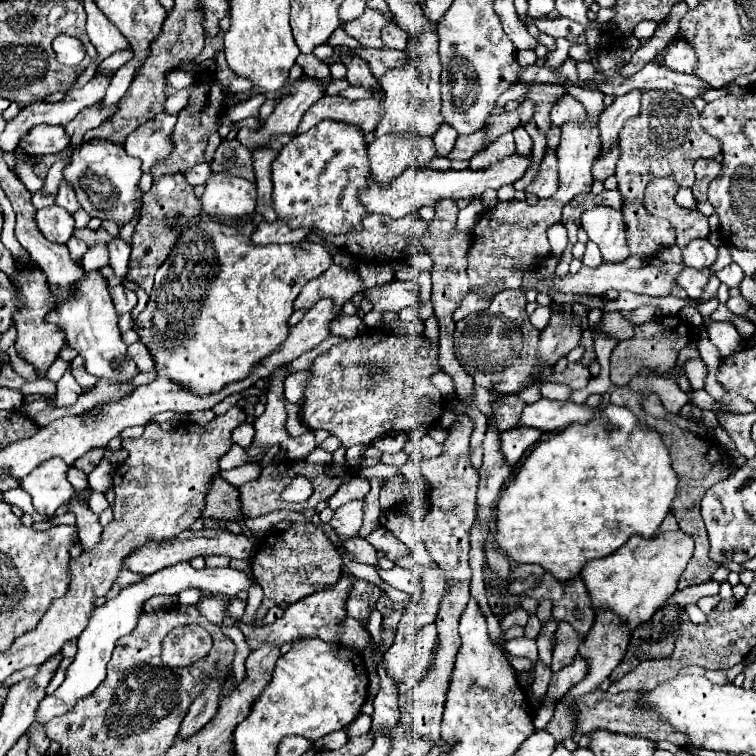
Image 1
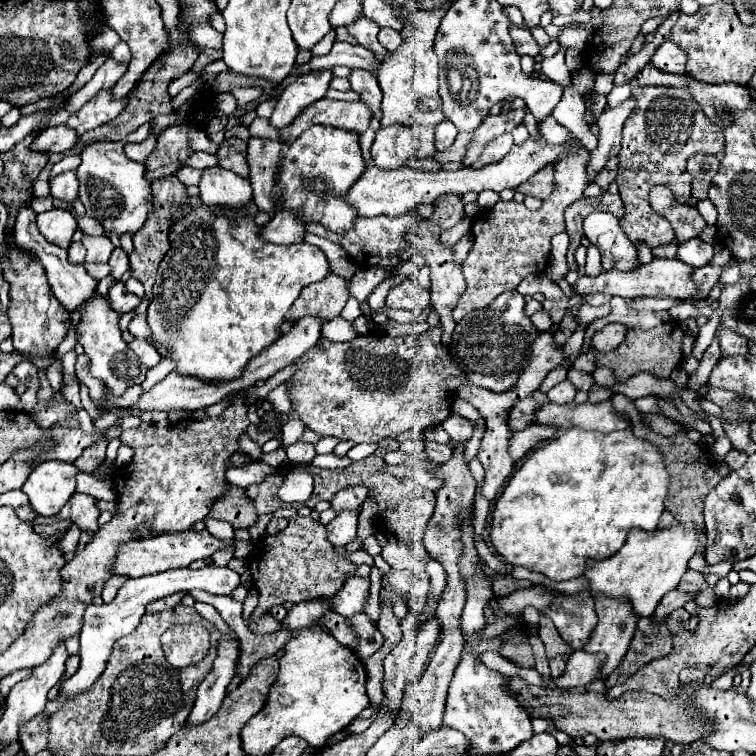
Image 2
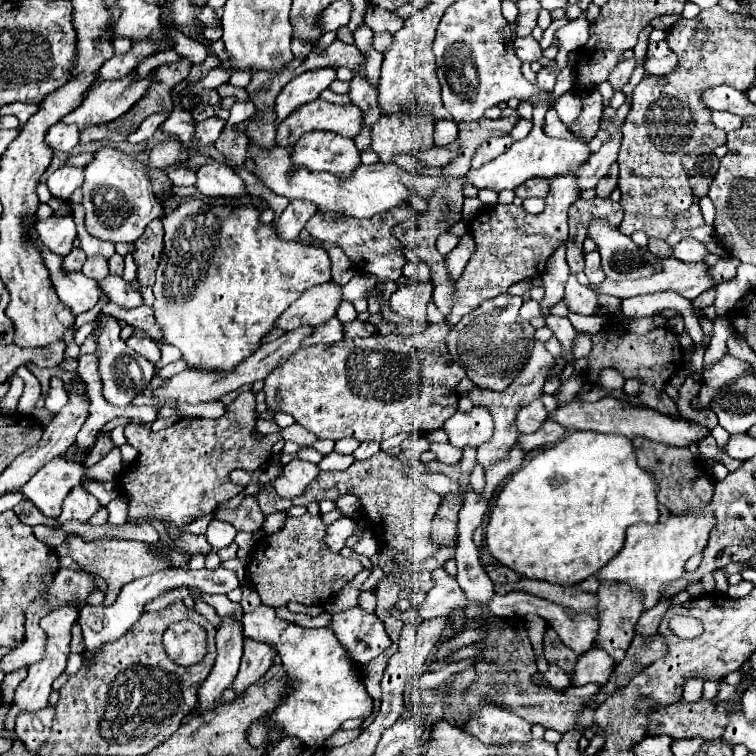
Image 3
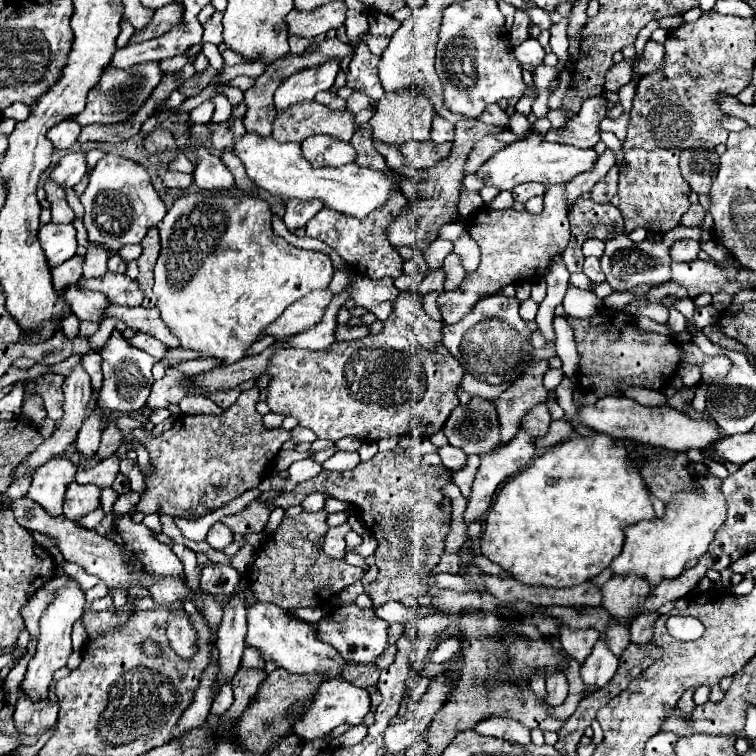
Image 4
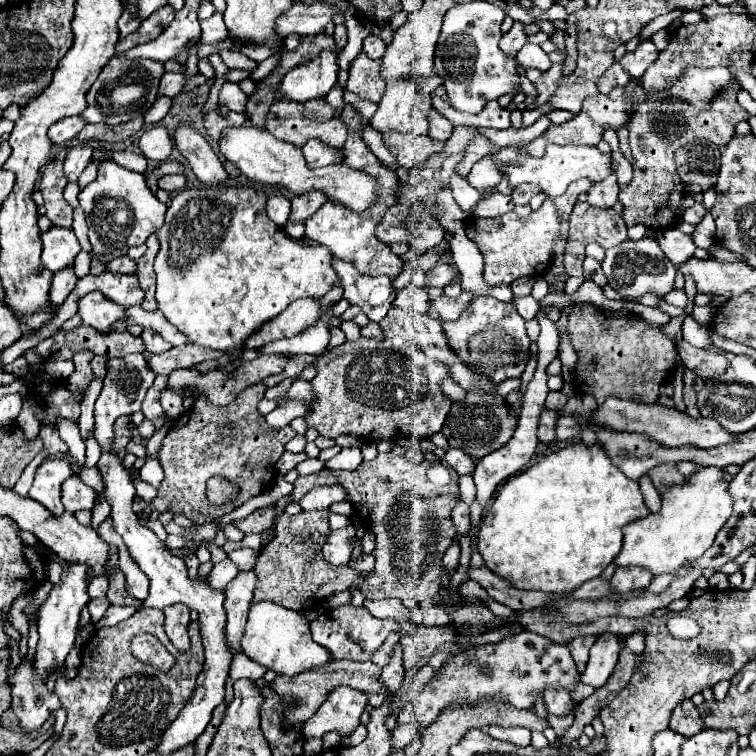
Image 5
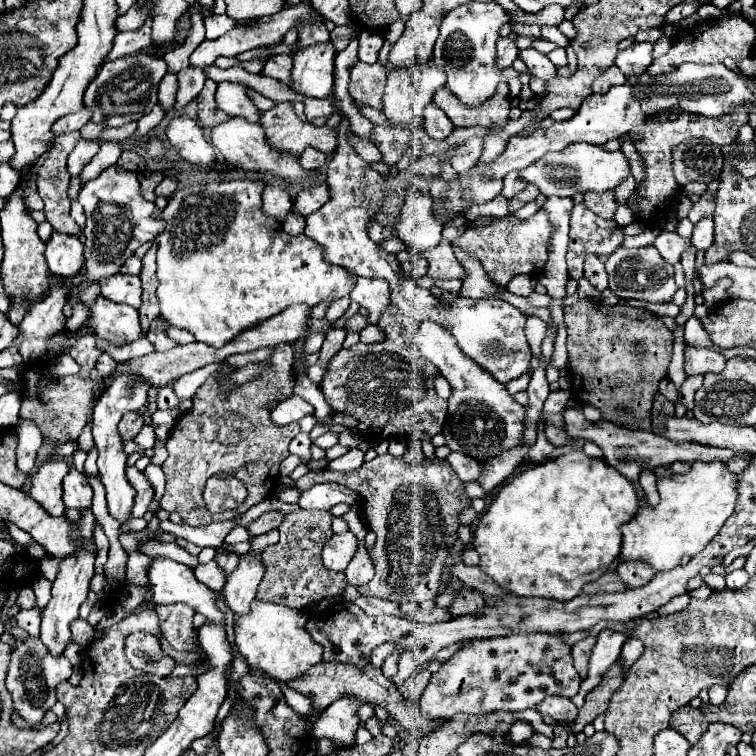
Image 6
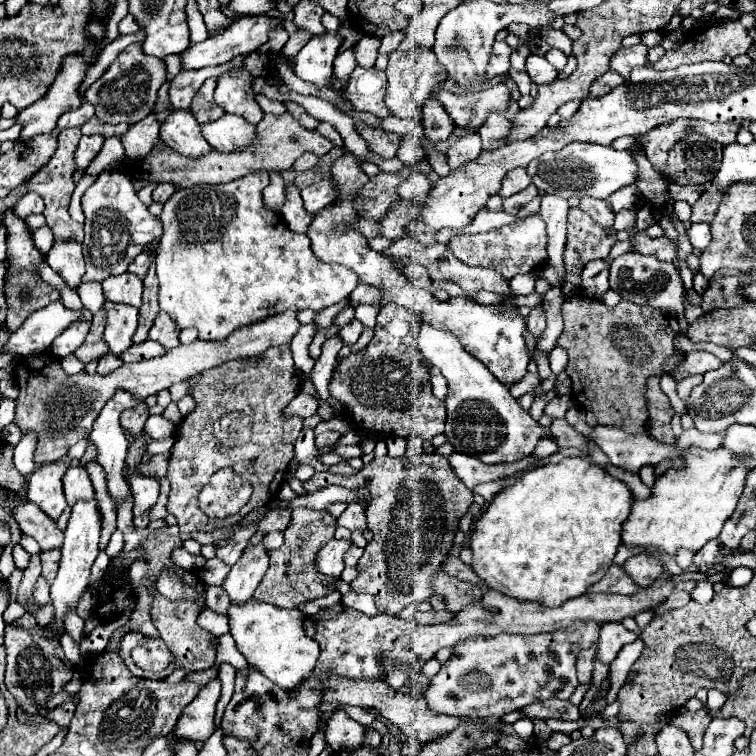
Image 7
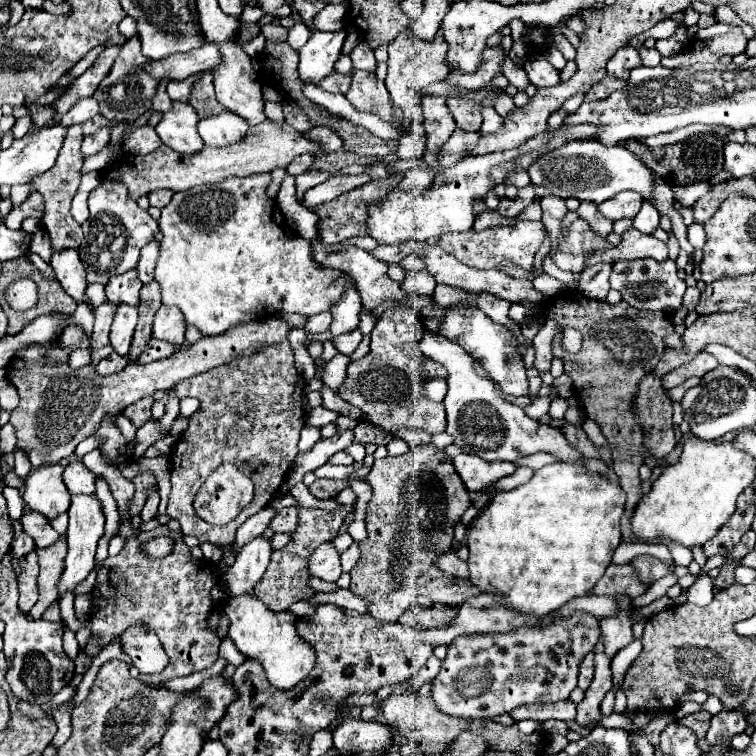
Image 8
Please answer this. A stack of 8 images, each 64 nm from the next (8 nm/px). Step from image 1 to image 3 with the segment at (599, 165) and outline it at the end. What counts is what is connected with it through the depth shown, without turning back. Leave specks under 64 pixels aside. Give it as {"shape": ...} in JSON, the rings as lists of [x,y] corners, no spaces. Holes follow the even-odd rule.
{"shape":[[[614,162],[608,170],[608,174],[598,182],[596,186],[596,192],[598,196],[610,196],[610,192],[616,188],[616,180],[618,180],[618,164]]]}

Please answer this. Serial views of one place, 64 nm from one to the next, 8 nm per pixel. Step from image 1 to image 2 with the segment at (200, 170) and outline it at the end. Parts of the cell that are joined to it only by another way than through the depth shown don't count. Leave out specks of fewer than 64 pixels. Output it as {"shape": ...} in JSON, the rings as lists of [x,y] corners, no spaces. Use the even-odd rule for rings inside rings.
{"shape":[[[184,166],[176,172],[176,176],[182,180],[184,186],[198,186],[200,184],[200,176],[202,176],[204,170],[200,168],[190,168],[190,166]]]}

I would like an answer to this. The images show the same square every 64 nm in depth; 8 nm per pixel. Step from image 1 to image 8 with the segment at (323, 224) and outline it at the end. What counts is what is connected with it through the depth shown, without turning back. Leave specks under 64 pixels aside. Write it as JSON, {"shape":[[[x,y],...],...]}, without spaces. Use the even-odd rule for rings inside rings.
{"shape":[[[300,154],[300,156],[296,156],[292,160],[292,164],[286,168],[286,172],[292,174],[292,176],[298,176],[298,174],[310,170],[312,168],[312,162],[314,162],[314,156],[312,154]]]}

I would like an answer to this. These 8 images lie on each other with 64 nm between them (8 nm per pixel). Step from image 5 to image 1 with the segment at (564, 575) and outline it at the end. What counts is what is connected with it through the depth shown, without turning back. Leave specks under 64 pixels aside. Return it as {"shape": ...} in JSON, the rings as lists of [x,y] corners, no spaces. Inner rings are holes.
{"shape":[[[602,404],[600,412],[592,418],[592,422],[588,424],[572,424],[568,428],[564,428],[562,432],[552,434],[546,442],[540,442],[532,454],[524,460],[524,464],[520,466],[520,472],[514,476],[514,482],[508,484],[508,488],[504,490],[498,508],[496,508],[496,540],[500,544],[500,548],[514,560],[520,564],[540,564],[542,568],[550,570],[558,580],[570,580],[574,578],[582,566],[588,560],[594,558],[604,558],[608,554],[614,554],[620,546],[624,546],[628,542],[630,536],[638,534],[642,538],[652,538],[658,530],[658,526],[662,524],[662,520],[672,512],[672,502],[676,498],[676,486],[678,486],[678,476],[672,468],[672,456],[668,452],[668,446],[662,442],[660,432],[644,426],[638,422],[636,414],[628,408],[628,406],[614,406],[614,404]]]}

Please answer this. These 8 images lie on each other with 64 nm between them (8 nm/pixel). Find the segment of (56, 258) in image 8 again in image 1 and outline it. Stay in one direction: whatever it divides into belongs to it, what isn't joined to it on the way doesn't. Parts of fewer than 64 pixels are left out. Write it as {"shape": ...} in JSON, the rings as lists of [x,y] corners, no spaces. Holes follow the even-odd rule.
{"shape":[[[48,206],[36,212],[40,232],[56,244],[66,244],[74,232],[74,218],[60,206]]]}

